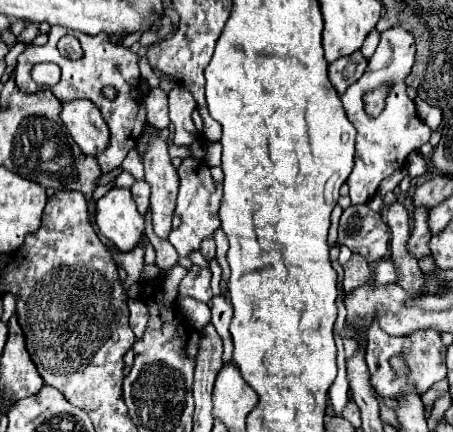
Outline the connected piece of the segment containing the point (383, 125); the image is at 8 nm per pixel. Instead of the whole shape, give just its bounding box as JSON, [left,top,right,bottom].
[342,26,430,204]

